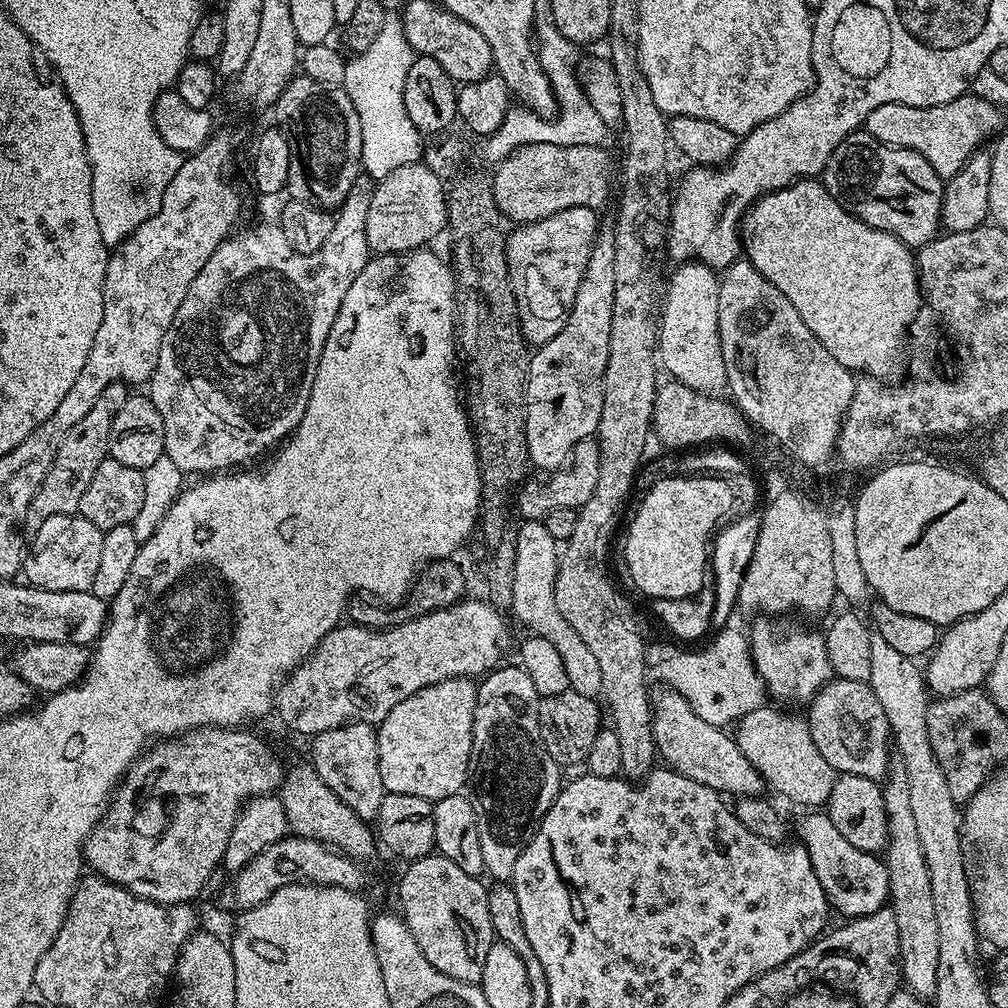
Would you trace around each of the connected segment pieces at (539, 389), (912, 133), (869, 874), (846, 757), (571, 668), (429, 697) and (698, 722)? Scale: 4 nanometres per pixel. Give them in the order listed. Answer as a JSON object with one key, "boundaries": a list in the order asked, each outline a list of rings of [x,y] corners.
{"boundaries":[[[[601,223],[566,326],[550,342],[539,345],[528,361],[526,446],[531,467],[541,468],[544,474],[565,467],[578,442],[595,437],[600,427],[610,318],[614,315],[614,246],[613,225]]],[[[972,95],[959,96],[942,106],[883,104],[878,110],[870,110],[863,127],[878,142],[922,154],[941,178],[947,178],[958,174],[968,157],[983,145],[980,143],[987,136],[995,137],[1002,128],[999,110],[990,101]]],[[[808,810],[805,816],[794,824],[794,836],[799,844],[810,854],[810,862],[818,874],[818,882],[822,882],[822,890],[826,894],[829,905],[836,908],[844,918],[862,917],[874,914],[889,903],[890,878],[888,865],[879,855],[858,850],[830,822],[827,811]]],[[[833,678],[807,705],[808,729],[822,758],[837,774],[858,774],[877,782],[889,775],[890,731],[887,716],[867,682]]],[[[522,530],[518,534],[518,546],[516,547],[516,573],[514,574],[514,613],[529,629],[533,636],[546,638],[551,642],[554,650],[562,657],[562,664],[566,666],[566,678],[571,691],[590,696],[599,697],[602,693],[602,669],[598,667],[598,661],[594,659],[594,653],[590,646],[578,638],[574,626],[558,614],[558,605],[554,602],[554,582],[556,581],[556,567],[560,564],[558,555],[558,541],[552,535],[543,530],[528,532]]],[[[466,676],[446,678],[442,682],[434,682],[434,686],[426,686],[410,694],[410,698],[398,702],[398,706],[386,714],[376,734],[378,766],[385,792],[410,794],[414,798],[426,798],[435,802],[457,795],[463,789],[460,787],[469,783],[477,687],[477,681]]],[[[664,690],[657,700],[655,697],[652,708],[652,737],[659,759],[667,767],[681,772],[694,782],[702,782],[702,786],[710,786],[725,797],[764,796],[766,785],[763,778],[744,757],[742,750],[738,750],[735,739],[726,733],[728,732],[723,727],[710,725],[698,718],[698,714],[682,694]]]]}

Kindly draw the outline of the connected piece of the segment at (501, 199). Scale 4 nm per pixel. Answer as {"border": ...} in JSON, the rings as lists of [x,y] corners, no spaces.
{"border":[[[538,142],[508,153],[490,176],[492,197],[498,211],[517,225],[529,224],[558,210],[586,206],[597,210],[614,192],[614,164],[604,146],[554,146]]]}

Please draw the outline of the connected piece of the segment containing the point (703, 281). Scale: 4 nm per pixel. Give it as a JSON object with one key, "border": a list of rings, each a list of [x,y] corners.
{"border":[[[683,261],[666,284],[658,322],[658,358],[677,383],[710,396],[727,391],[726,362],[718,334],[719,275],[703,261]]]}

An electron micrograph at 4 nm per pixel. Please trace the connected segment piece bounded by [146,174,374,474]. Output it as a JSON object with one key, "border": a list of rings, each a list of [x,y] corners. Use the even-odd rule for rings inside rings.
{"border":[[[367,174],[357,176],[354,186],[350,186],[350,194],[335,213],[336,225],[334,230],[330,230],[330,238],[326,238],[326,242],[322,242],[321,248],[314,250],[314,254],[298,254],[298,250],[294,250],[294,246],[290,246],[290,242],[286,242],[286,234],[280,229],[279,223],[256,224],[253,228],[246,229],[245,232],[237,231],[235,234],[229,235],[228,239],[223,240],[214,250],[214,254],[210,254],[206,266],[202,266],[202,270],[196,275],[194,282],[190,282],[190,286],[186,290],[186,298],[182,298],[182,306],[178,306],[178,314],[174,314],[174,322],[170,322],[170,326],[162,338],[162,346],[158,350],[158,362],[152,371],[152,379],[146,384],[147,395],[154,402],[158,414],[162,414],[164,455],[170,458],[170,462],[174,462],[174,466],[178,466],[180,472],[185,474],[191,474],[191,472],[220,474],[225,470],[247,465],[244,464],[247,460],[254,459],[259,452],[266,451],[265,453],[267,453],[269,449],[279,445],[281,441],[296,431],[298,422],[304,416],[306,406],[310,402],[314,374],[318,370],[318,362],[322,358],[326,338],[334,326],[334,318],[338,318],[342,298],[346,298],[346,290],[350,290],[350,282],[354,282],[354,278],[358,278],[358,274],[362,274],[362,270],[370,259],[366,242],[366,214],[370,211],[373,187],[374,180],[371,176]],[[268,356],[281,360],[288,367],[288,376],[216,376],[219,372],[244,372],[251,364],[266,363]]]}

